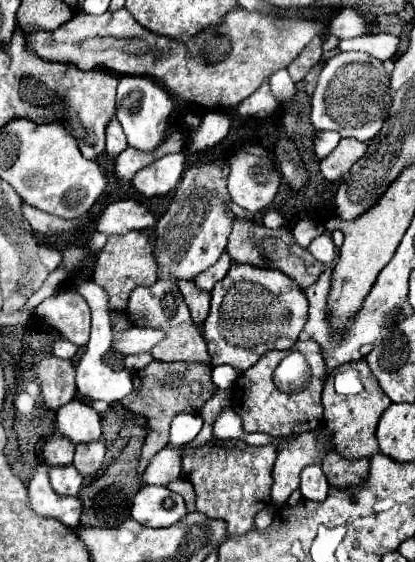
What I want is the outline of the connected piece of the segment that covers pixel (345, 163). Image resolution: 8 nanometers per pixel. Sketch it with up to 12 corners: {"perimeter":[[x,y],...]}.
{"perimeter":[[341,138],[321,160],[321,174],[339,180],[365,154],[369,142]]}

